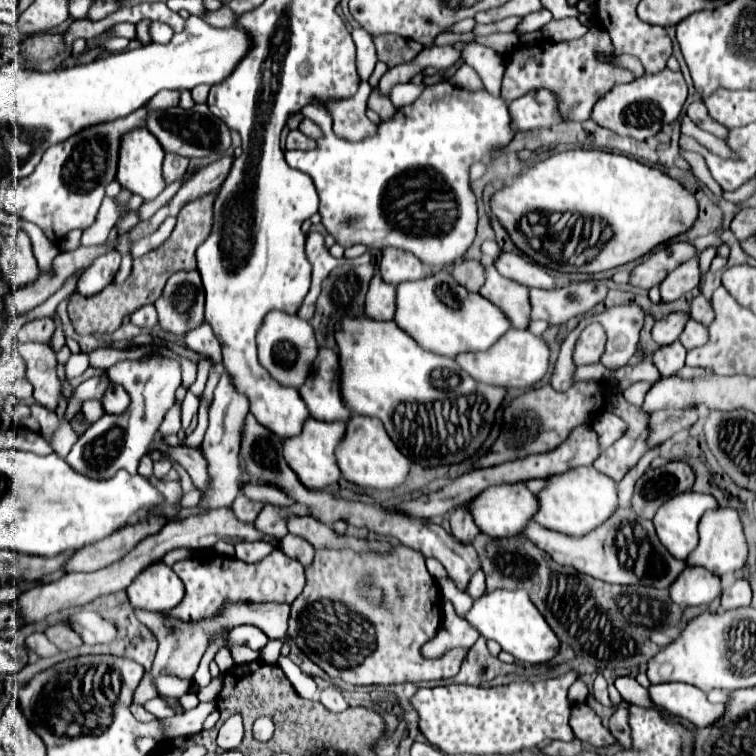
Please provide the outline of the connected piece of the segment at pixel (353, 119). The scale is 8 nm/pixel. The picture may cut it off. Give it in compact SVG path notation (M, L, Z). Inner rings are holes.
M360 82L358 92L354 96L346 100L326 100L326 104L322 104L320 100L314 100L314 106L330 112L336 136L346 140L360 140L376 132L376 124L372 124L364 114L370 92L372 92L370 84Z

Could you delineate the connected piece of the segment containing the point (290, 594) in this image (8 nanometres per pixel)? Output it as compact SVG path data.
M278 548L270 556L266 556L262 562L256 562L256 564L248 564L230 556L212 554L212 556L180 560L172 566L172 570L186 584L186 596L174 610L170 610L170 614L188 622L210 616L216 608L220 608L220 602L224 598L244 600L244 602L290 604L304 588L304 566L294 558L288 558Z

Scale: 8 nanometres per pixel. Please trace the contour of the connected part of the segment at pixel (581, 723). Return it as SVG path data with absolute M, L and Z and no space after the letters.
M586 702L576 704L576 708L572 710L572 716L570 716L570 726L578 740L586 740L594 746L614 744L614 738L609 729L602 725L598 714Z

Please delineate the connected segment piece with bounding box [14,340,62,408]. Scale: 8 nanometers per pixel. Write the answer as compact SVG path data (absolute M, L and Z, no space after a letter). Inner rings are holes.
M14 340L16 352L26 362L26 378L34 386L34 398L36 402L56 408L60 398L60 380L56 374L56 356L46 344L36 342L18 342Z

